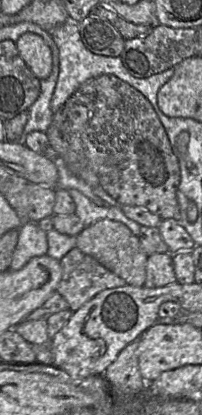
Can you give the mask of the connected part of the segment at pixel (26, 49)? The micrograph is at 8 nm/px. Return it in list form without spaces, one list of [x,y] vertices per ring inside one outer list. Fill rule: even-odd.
[[[25,33],[16,42],[21,58],[40,80],[52,72],[52,52],[43,38],[35,33]]]

